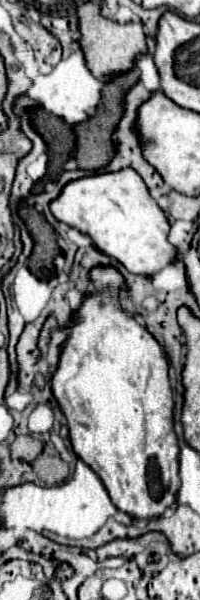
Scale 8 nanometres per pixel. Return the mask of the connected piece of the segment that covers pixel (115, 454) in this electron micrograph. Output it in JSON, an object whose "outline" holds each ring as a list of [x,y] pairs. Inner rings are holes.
{"outline":[[[97,267],[93,269],[93,277],[97,277],[97,285],[101,285],[101,289],[97,289],[97,293],[101,293],[101,297],[89,297],[89,301],[85,301],[79,309],[77,309],[77,325],[71,325],[65,329],[67,339],[63,343],[63,353],[59,359],[59,367],[51,379],[51,389],[53,395],[63,411],[63,415],[69,419],[69,437],[73,443],[73,449],[77,453],[77,457],[87,463],[103,481],[105,489],[109,491],[109,497],[113,501],[113,505],[135,517],[135,519],[143,519],[143,521],[151,521],[155,517],[161,517],[165,513],[165,509],[169,509],[175,501],[177,501],[177,491],[179,491],[179,441],[177,435],[173,431],[173,389],[169,383],[169,361],[161,349],[161,345],[157,343],[157,339],[145,329],[145,325],[141,325],[137,319],[131,319],[119,305],[117,305],[117,297],[113,297],[113,293],[117,293],[117,285],[121,285],[121,273],[117,273],[117,269],[109,269],[109,267]]]}

